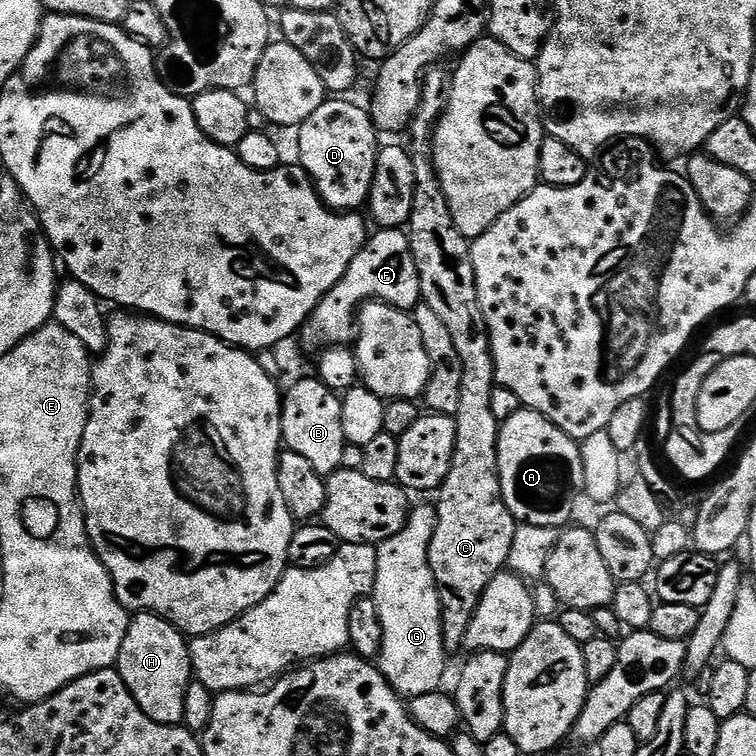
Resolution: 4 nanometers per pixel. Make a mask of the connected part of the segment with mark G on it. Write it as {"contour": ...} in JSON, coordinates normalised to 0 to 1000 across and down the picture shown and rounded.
{"contour":[[[569,665],[556,667],[544,673],[537,696],[521,706],[521,712],[507,714],[500,721],[500,754],[492,776],[491,792],[500,802],[500,817],[505,817],[505,854],[500,869],[503,890],[530,923],[544,923],[553,918],[569,918],[583,914],[587,899],[587,840],[582,816],[582,792],[577,779],[577,766],[569,754],[566,724],[574,712],[577,700],[577,675]]]}

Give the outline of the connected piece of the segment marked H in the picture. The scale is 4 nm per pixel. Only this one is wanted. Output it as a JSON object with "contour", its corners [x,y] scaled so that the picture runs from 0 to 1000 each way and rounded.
{"contour":[[[181,810],[169,821],[167,844],[156,865],[152,882],[161,902],[172,913],[177,929],[194,947],[210,958],[243,956],[246,913],[255,903],[254,872],[249,864],[250,848],[245,837],[214,815],[201,810]]]}

